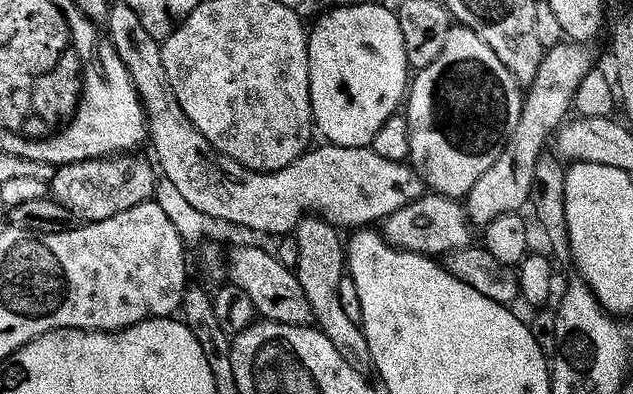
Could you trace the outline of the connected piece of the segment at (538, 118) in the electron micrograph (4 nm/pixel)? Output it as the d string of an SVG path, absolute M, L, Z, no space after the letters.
M563 40L543 53L540 68L536 72L533 81L528 84L528 89L525 91L522 100L520 121L516 124L512 136L508 136L508 144L504 144L500 156L496 156L492 168L488 168L488 172L484 172L484 176L480 176L480 180L476 180L476 184L472 184L470 191L464 195L466 214L475 227L484 228L492 220L496 220L496 216L521 211L523 209L521 206L523 205L525 207L527 203L529 203L530 189L534 183L534 169L536 168L539 158L541 158L544 153L544 147L542 147L542 145L544 145L545 142L547 145L551 135L557 131L563 122L567 121L568 115L571 113L574 105L574 94L577 92L577 89L580 88L584 76L589 73L595 65L594 58L590 55L590 49L591 47L589 45Z

